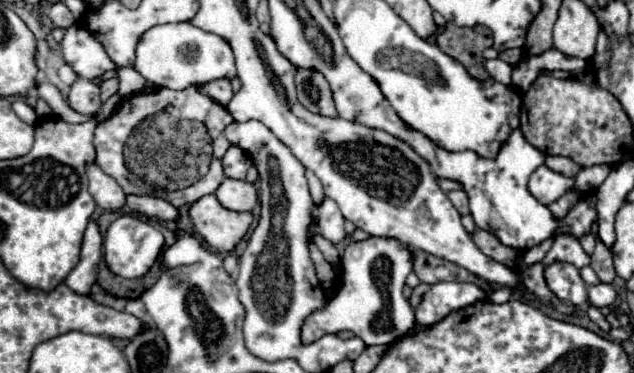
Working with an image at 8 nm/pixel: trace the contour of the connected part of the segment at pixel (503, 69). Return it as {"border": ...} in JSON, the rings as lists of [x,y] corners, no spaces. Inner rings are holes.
{"border":[[[495,58],[495,60],[485,60],[485,70],[489,72],[489,76],[493,78],[493,80],[497,80],[497,82],[501,82],[501,84],[505,84],[505,86],[509,86],[511,84],[511,66],[507,64],[507,62],[503,62],[503,60],[499,60],[499,58]]]}

